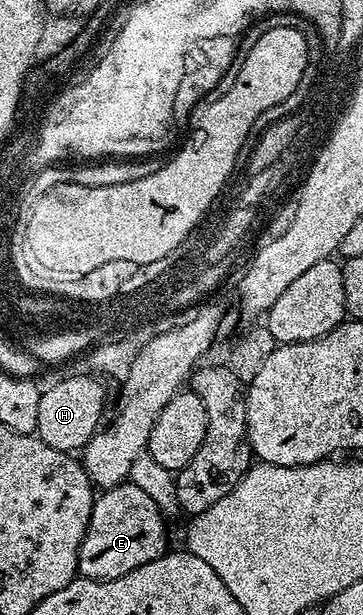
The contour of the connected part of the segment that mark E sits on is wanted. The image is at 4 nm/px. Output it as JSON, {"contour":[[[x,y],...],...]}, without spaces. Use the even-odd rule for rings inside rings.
{"contour":[[[130,482],[103,489],[92,501],[90,522],[80,543],[78,572],[89,580],[113,580],[138,570],[146,562],[164,555],[168,544],[165,513],[146,494]],[[168,544],[168,545],[167,545]]]}

